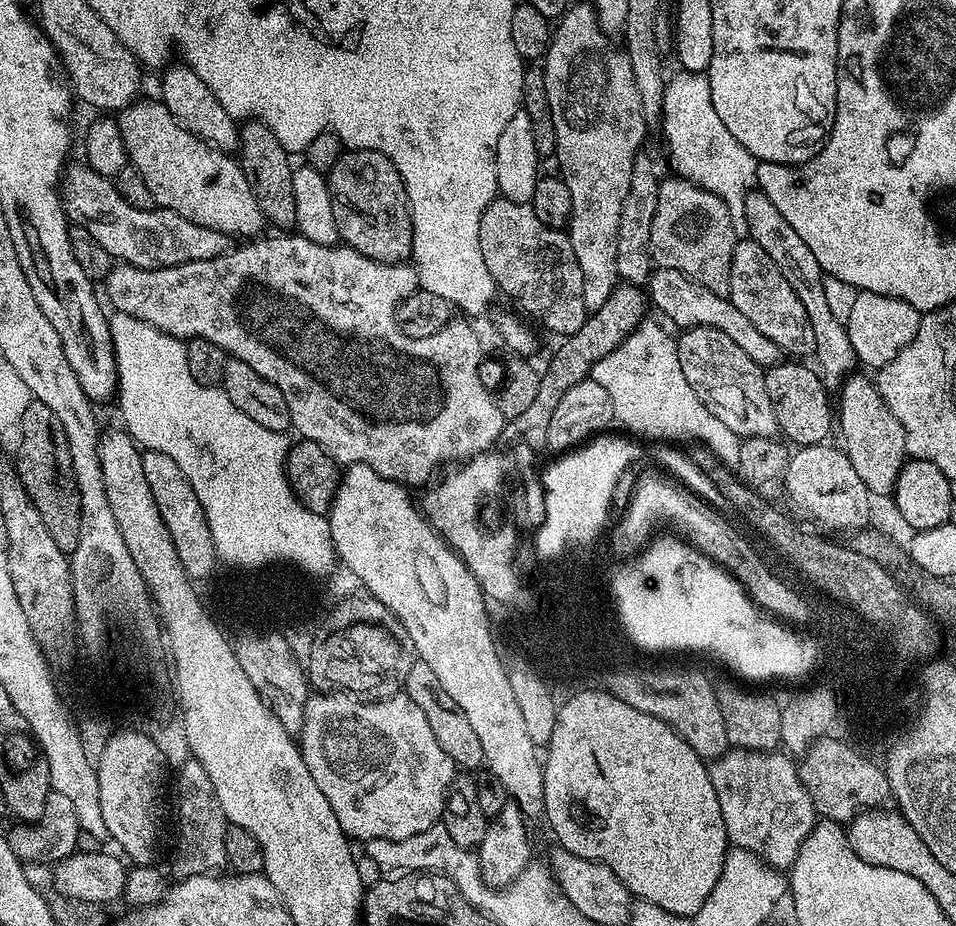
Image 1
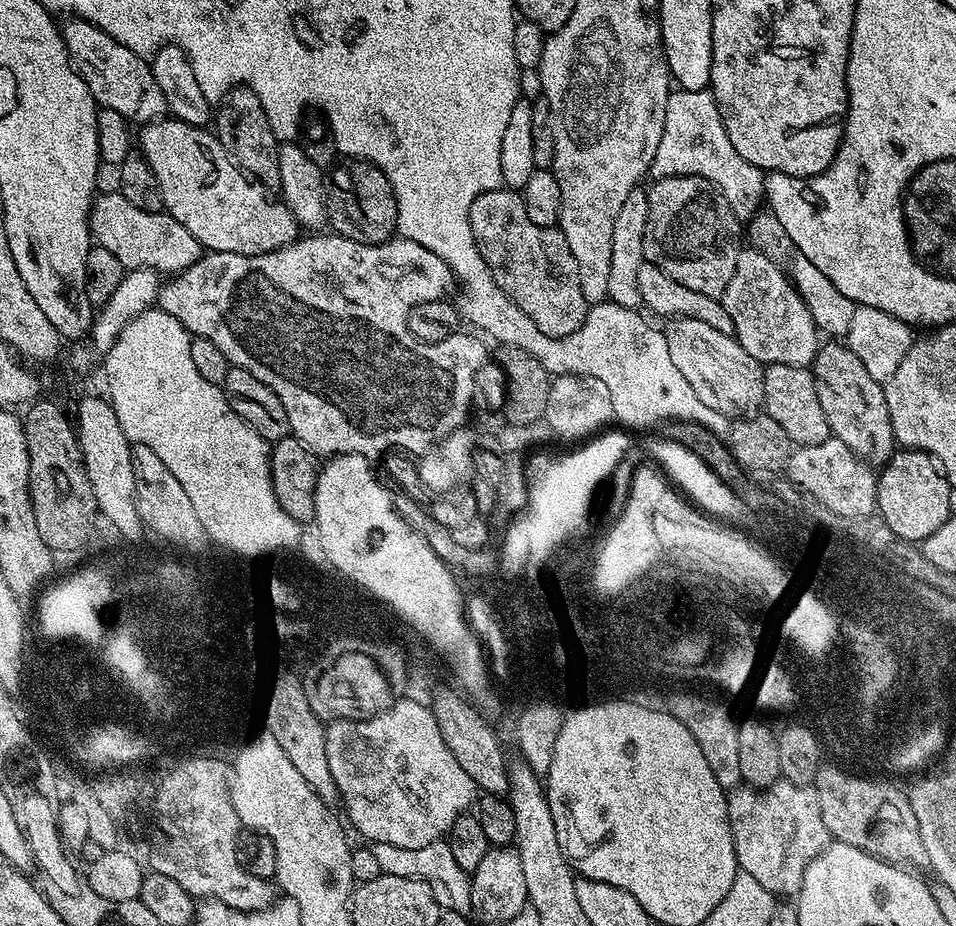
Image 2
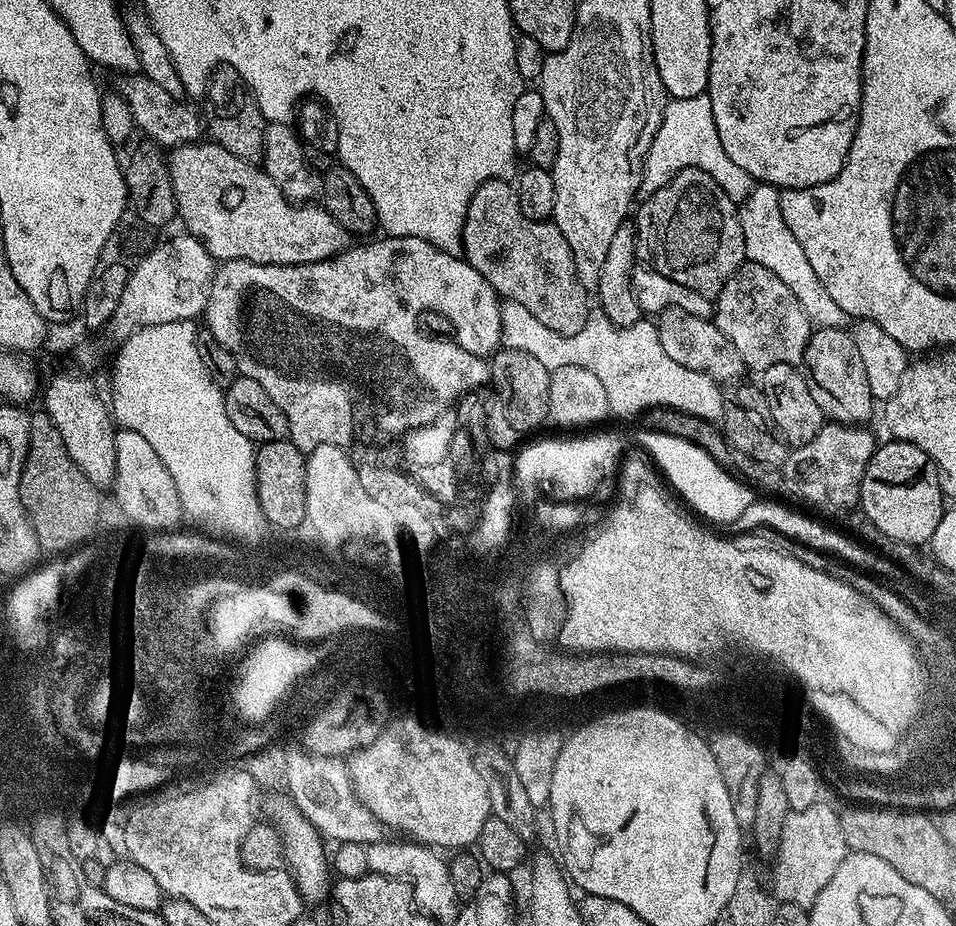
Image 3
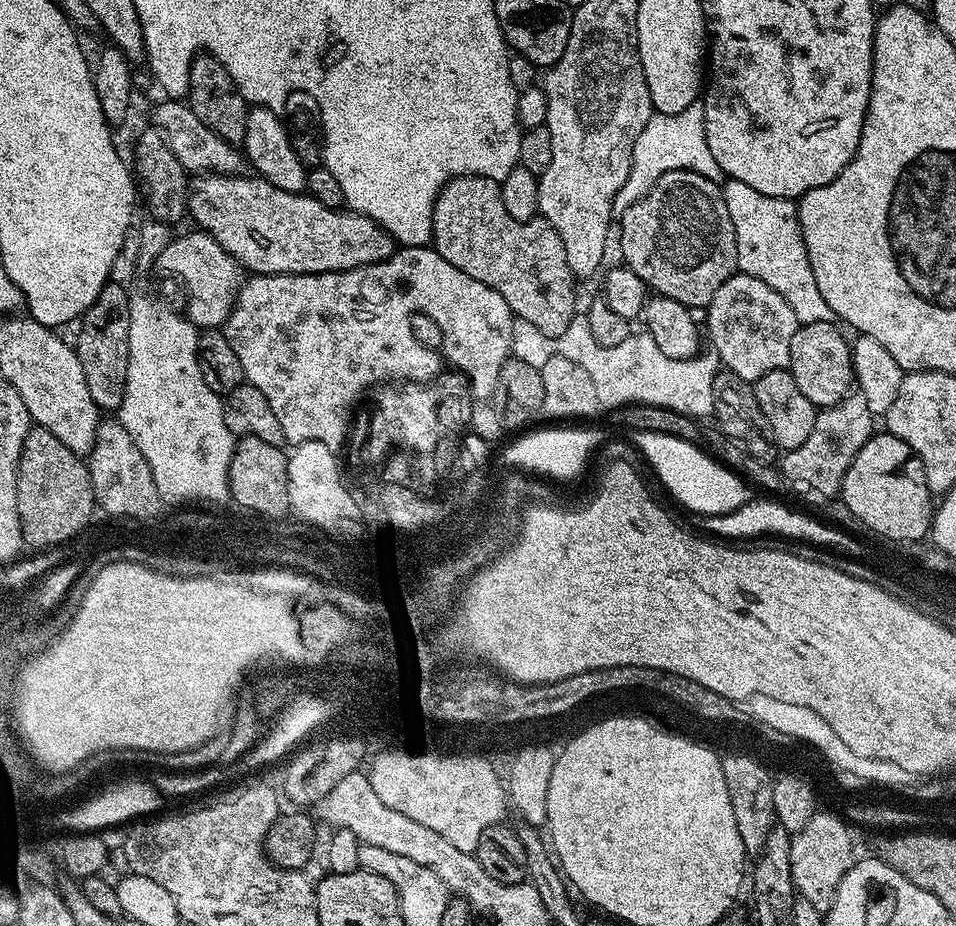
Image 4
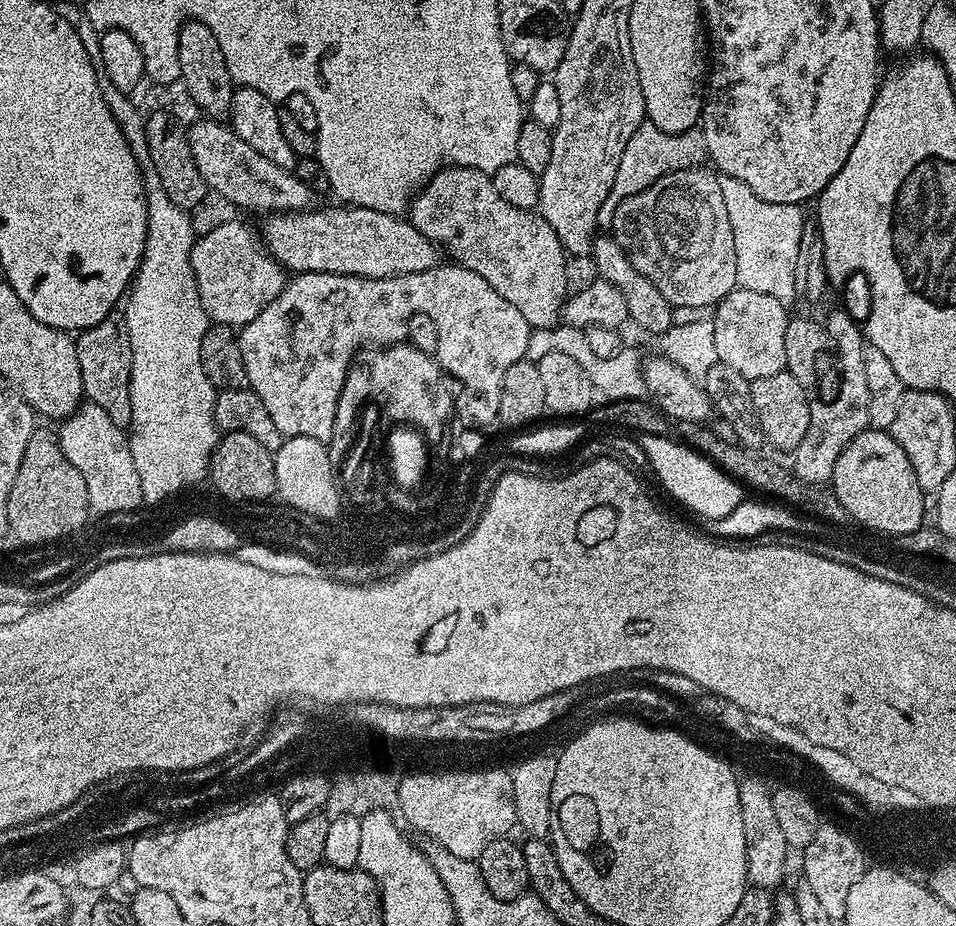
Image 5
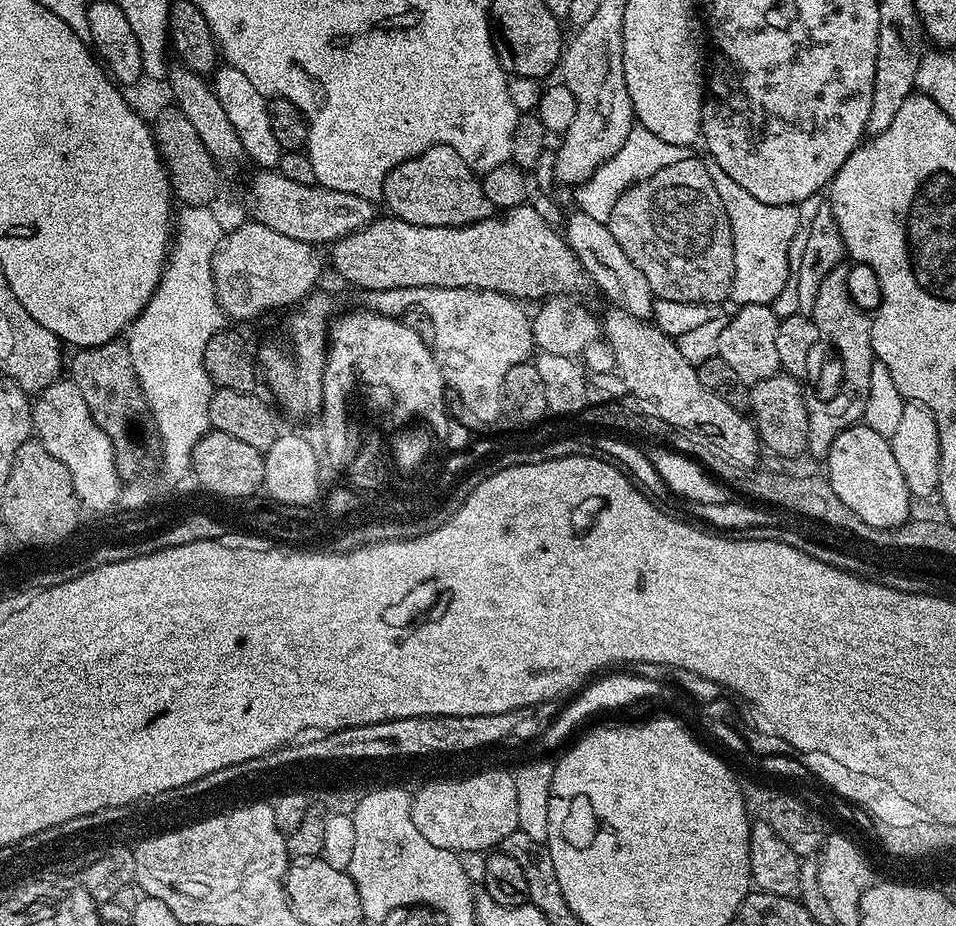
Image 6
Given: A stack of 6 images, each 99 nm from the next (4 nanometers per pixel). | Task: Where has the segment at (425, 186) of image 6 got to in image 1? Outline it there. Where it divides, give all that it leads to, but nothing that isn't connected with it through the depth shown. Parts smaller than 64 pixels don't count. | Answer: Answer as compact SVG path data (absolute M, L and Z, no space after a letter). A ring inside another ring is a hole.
M497 198L490 202L490 206L486 206L482 214L482 222L478 226L478 242L482 246L482 259L486 261L486 270L490 270L490 278L494 278L497 289L503 295L505 292L521 308L519 311L525 317L533 316L546 331L553 332L556 338L573 336L582 330L590 313L582 298L582 269L578 267L578 258L574 258L574 246L570 246L567 231L546 226L538 219L538 214L534 214L531 204Z

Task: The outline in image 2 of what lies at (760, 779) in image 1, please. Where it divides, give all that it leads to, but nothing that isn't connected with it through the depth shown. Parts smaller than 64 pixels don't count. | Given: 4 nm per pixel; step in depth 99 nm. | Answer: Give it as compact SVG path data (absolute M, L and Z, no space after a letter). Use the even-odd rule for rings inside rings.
M781 778L767 790L737 786L727 793L727 798L730 830L734 838L739 871L750 874L777 898L795 897L810 862L814 862L814 858L818 858L818 854L822 854L830 843L826 822L822 822L822 806L818 802L815 787L792 784L791 781Z

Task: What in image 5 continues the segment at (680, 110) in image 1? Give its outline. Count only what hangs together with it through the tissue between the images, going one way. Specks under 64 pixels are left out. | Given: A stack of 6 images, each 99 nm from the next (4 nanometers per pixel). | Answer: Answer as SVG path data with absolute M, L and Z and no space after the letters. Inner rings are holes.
M647 122L640 124L638 130L634 130L630 142L626 142L626 150L622 150L614 186L610 186L610 194L602 202L602 208L598 210L599 227L604 230L611 229L614 210L618 210L618 206L622 202L626 202L626 198L630 198L634 194L646 190L646 186L658 182L660 176L664 176L667 172L695 168L703 165L705 160L704 138L699 131L666 134L653 124Z

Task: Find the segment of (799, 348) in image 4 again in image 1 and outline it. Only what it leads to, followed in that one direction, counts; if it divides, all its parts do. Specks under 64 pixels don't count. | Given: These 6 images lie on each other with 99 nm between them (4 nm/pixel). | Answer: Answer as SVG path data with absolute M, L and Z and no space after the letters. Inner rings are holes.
M860 375L847 377L838 389L838 432L844 435L842 447L850 458L850 466L854 466L868 493L876 498L891 497L908 456L906 430L902 430L902 422L894 418L894 410L890 410L882 394L878 394L875 383Z

